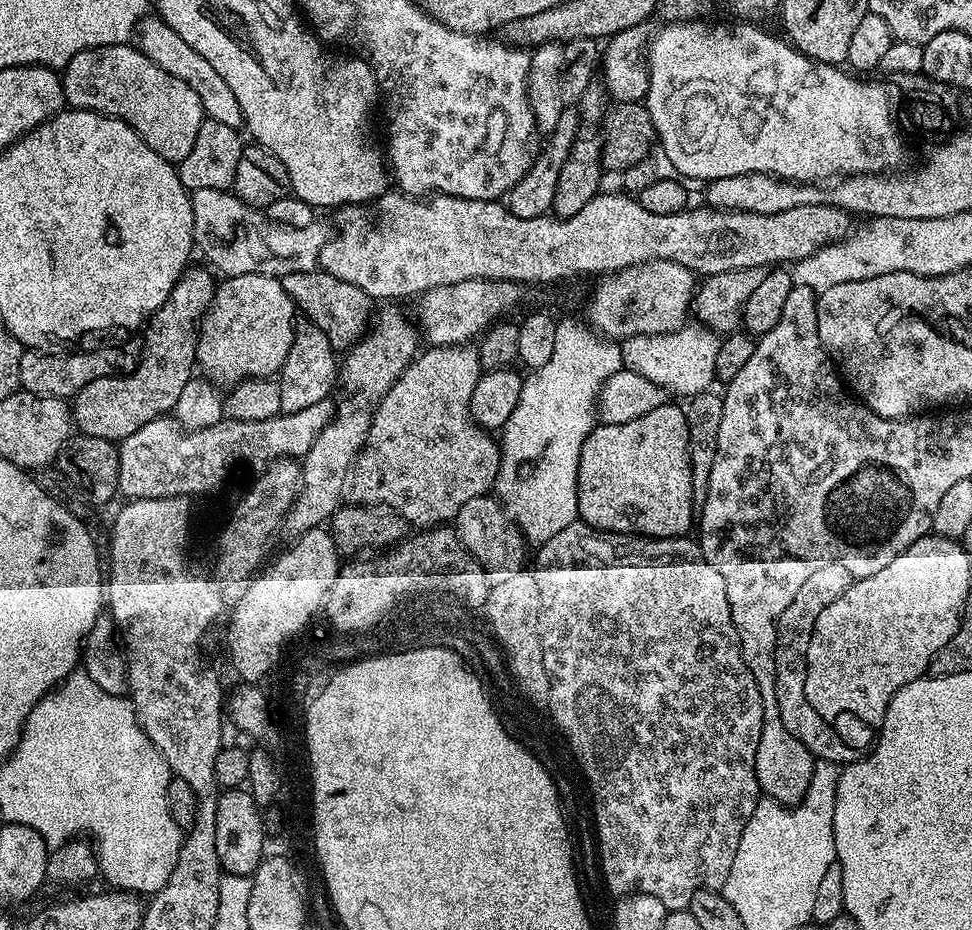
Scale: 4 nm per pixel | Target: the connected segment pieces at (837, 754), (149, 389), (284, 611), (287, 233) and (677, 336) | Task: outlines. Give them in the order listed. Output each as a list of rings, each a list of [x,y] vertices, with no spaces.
[[[831,563],[830,566],[820,567],[802,585],[802,590],[798,590],[794,602],[790,602],[790,606],[786,606],[786,610],[782,610],[782,614],[776,623],[776,649],[774,650],[776,697],[778,698],[778,714],[782,718],[782,726],[786,726],[786,730],[790,730],[790,734],[794,734],[794,738],[798,738],[798,742],[802,742],[802,746],[806,746],[806,750],[810,750],[810,754],[816,760],[834,762],[841,766],[854,763],[858,759],[858,751],[856,752],[854,745],[847,744],[828,725],[831,723],[822,714],[818,714],[818,710],[814,710],[814,706],[810,706],[810,702],[806,698],[806,650],[810,646],[810,634],[814,630],[814,622],[818,622],[818,614],[822,614],[822,610],[826,610],[826,606],[830,606],[830,602],[834,602],[834,598],[841,596],[852,585],[853,579],[850,570],[846,570],[846,566]]]
[[[189,267],[178,278],[166,302],[147,321],[136,369],[127,376],[94,378],[71,401],[72,419],[83,435],[119,442],[130,438],[134,430],[142,430],[146,422],[168,416],[175,409],[186,382],[194,378],[200,321],[208,313],[216,293],[217,277],[204,268]]]
[[[327,527],[312,528],[291,543],[272,565],[269,563],[247,583],[248,589],[241,594],[232,612],[232,621],[228,624],[228,652],[232,655],[237,677],[260,676],[276,659],[281,641],[301,625],[308,628],[313,623],[309,612],[328,596],[332,583],[340,574],[342,553],[336,549]]]
[[[198,190],[191,193],[191,198],[195,247],[221,277],[262,274],[279,278],[286,274],[317,271],[322,246],[326,246],[330,239],[326,225],[320,222],[310,226],[279,224],[261,209],[241,200],[232,190]]]
[[[699,322],[685,323],[684,327],[666,334],[632,336],[623,341],[624,367],[642,378],[650,378],[665,388],[673,397],[687,398],[707,392],[716,380],[714,358],[718,358],[721,337]]]

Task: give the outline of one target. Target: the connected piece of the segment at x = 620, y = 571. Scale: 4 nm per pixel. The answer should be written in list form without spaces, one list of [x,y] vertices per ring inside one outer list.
[[[577,522],[554,534],[550,542],[539,545],[537,552],[540,553],[534,556],[534,578],[538,578],[538,590],[545,605],[542,629],[552,676],[552,708],[567,747],[569,744],[576,751],[576,760],[592,787],[596,840],[600,843],[600,872],[613,897],[623,898],[641,892],[658,898],[669,910],[687,909],[695,892],[723,889],[726,874],[730,874],[730,866],[734,866],[734,854],[738,854],[742,830],[746,830],[754,806],[762,799],[754,766],[764,721],[762,694],[758,694],[756,680],[742,658],[738,630],[730,614],[730,598],[726,598],[726,582],[722,582],[722,574],[706,562],[699,543],[692,538],[633,538],[593,530],[590,525]]]

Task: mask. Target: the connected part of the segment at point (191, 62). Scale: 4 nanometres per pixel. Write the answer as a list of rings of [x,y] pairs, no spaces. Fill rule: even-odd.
[[[145,19],[138,29],[138,40],[139,36],[140,52],[146,54],[146,58],[150,58],[150,62],[162,66],[162,70],[166,70],[166,74],[174,74],[174,78],[182,78],[182,82],[186,82],[186,86],[190,86],[190,90],[194,90],[194,94],[198,94],[207,119],[223,122],[226,126],[235,129],[239,129],[243,125],[242,108],[238,106],[238,98],[234,98],[230,86],[226,86],[224,79],[214,71],[214,66],[210,66],[210,62],[206,62],[206,58],[202,58],[202,54],[198,54],[187,42],[182,42],[182,38],[178,38],[178,34],[174,34],[174,30],[170,30],[170,26],[166,26],[164,20]]]

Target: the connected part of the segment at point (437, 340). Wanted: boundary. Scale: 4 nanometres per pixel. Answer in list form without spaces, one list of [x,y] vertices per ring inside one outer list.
[[[467,280],[458,282],[450,286],[438,286],[430,288],[426,292],[420,293],[416,308],[415,319],[418,321],[419,331],[428,339],[429,345],[441,348],[451,344],[467,344],[475,341],[483,333],[485,328],[491,328],[492,325],[503,316],[503,312],[508,312],[520,299],[523,298],[524,292],[519,283],[515,280]]]

